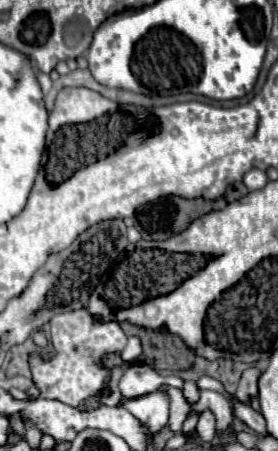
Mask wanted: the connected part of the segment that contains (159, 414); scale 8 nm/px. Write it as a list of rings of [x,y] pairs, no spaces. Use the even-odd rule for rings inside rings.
[[[163,389],[153,391],[151,395],[141,395],[139,399],[121,399],[121,405],[143,421],[151,433],[159,433],[167,425],[169,403]]]

